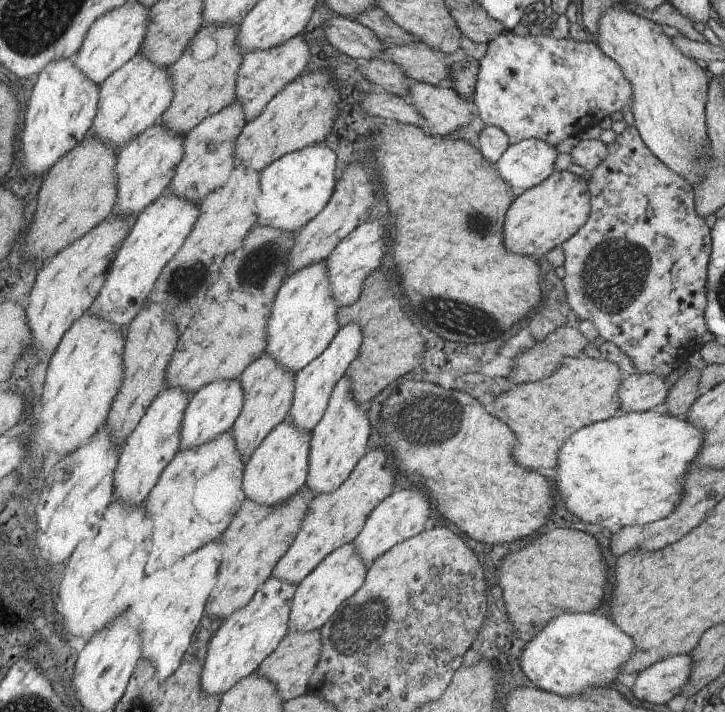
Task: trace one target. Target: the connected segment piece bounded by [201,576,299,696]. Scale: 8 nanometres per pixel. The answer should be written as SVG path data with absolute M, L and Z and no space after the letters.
M271 576L260 586L251 602L233 612L224 621L219 632L209 644L208 658L205 659L201 686L209 696L224 695L235 684L253 674L280 647L289 634L289 620L292 619L293 598L299 584Z

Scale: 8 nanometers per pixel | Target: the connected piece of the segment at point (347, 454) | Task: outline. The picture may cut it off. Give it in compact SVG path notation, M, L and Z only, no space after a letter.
M348 375L340 380L329 401L328 411L313 431L307 486L318 494L329 494L343 486L356 470L357 464L371 450L371 422L367 414L367 405L357 402L352 386L353 382Z

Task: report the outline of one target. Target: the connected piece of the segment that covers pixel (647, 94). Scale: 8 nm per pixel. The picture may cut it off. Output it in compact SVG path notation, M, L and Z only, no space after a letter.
M626 4L610 6L603 10L598 21L597 42L610 59L616 60L625 70L628 83L628 99L633 102L632 114L636 127L639 128L643 140L665 164L683 176L692 185L705 177L708 170L707 140L705 132L704 106L707 100L709 80L703 70L687 56L681 48L677 48L674 38L662 32L662 25L655 20L634 14Z

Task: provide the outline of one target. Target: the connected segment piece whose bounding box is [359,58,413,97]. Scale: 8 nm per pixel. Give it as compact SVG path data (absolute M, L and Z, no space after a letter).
M373 59L366 66L359 67L359 71L371 83L379 84L390 94L399 97L407 97L410 94L410 85L413 82L393 61Z

